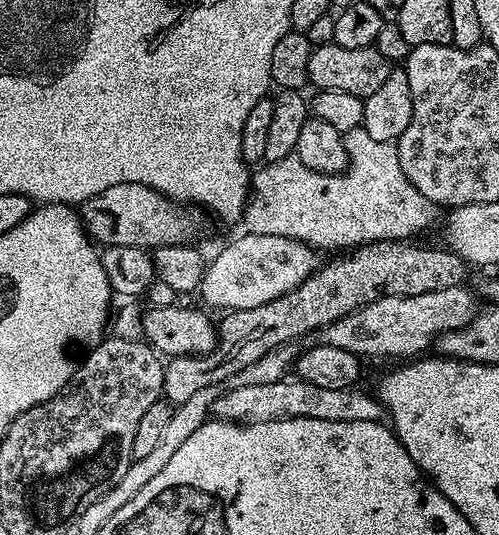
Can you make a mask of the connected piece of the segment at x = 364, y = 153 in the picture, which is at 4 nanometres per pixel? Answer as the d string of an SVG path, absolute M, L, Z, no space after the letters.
M360 126L350 131L344 132L345 148L347 149L347 158L349 163L346 165L343 173L336 175L328 175L322 171L312 171L307 165L303 165L303 161L299 161L296 157L280 159L274 163L266 162L264 165L258 166L251 175L251 186L249 188L249 198L245 201L245 213L243 216L244 234L258 235L259 237L287 237L294 239L300 243L314 249L322 249L321 247L341 247L337 249L352 249L360 247L362 243L380 243L382 241L409 241L420 231L425 231L437 219L439 208L436 203L427 201L427 197L423 197L423 193L419 193L419 189L415 189L415 185L411 185L411 181L407 181L407 177L403 173L403 169L399 165L399 157L397 156L397 148L394 144L384 143L383 141L375 141L371 137L371 133L367 133L365 128Z

